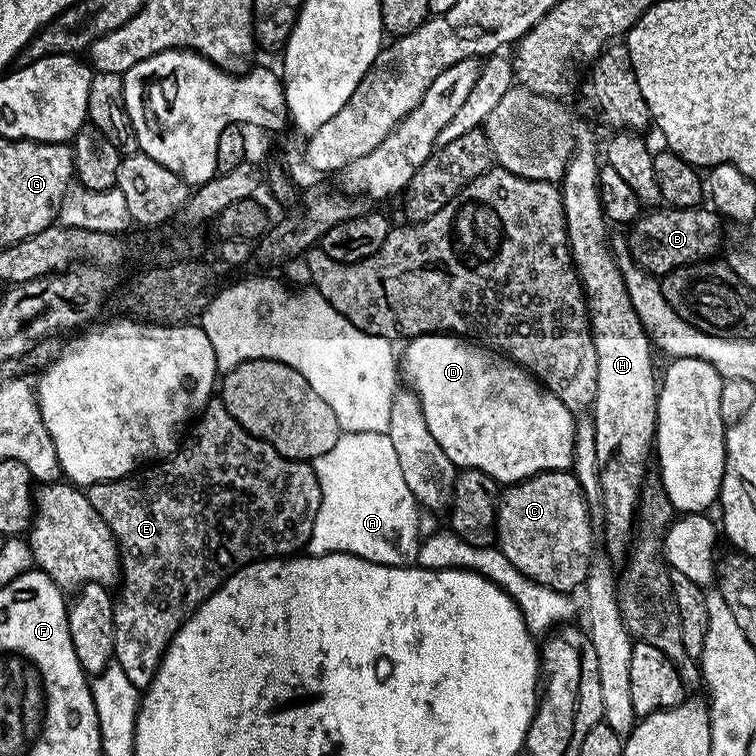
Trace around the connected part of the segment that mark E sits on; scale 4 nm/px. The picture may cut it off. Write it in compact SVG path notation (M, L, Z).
M219 398L209 400L198 419L191 425L190 431L183 437L180 447L172 453L167 462L160 462L155 466L137 470L131 476L124 476L121 480L103 480L101 484L87 485L86 491L90 506L94 506L94 510L98 510L98 514L102 514L102 522L106 522L106 526L110 526L120 554L122 583L119 585L121 588L120 596L118 592L118 603L112 609L114 630L116 631L116 641L112 651L114 663L122 666L126 678L130 678L130 682L134 682L134 686L141 690L147 690L152 685L152 675L158 670L160 660L164 657L164 651L167 650L168 643L174 638L176 631L208 599L210 594L214 594L235 574L238 568L242 568L246 564L253 564L256 560L288 558L299 553L302 546L307 545L310 534L314 530L314 518L318 518L318 506L322 498L322 490L318 486L318 478L311 463L287 460L282 454L278 454L278 450L274 450L274 446L249 434L232 417L230 410L226 410L226 406Z

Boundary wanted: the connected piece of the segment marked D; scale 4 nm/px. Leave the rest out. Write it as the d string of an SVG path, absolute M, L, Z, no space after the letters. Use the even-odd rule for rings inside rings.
M451 334L418 336L415 337L414 342L405 344L408 345L404 348L404 356L402 352L403 379L404 376L408 379L407 387L415 392L416 397L420 400L422 414L426 418L426 426L430 426L430 434L434 434L434 442L438 442L438 446L442 446L446 458L450 458L450 462L456 465L457 469L473 468L479 472L485 472L493 480L504 486L515 486L521 480L527 480L530 476L537 476L540 472L562 472L571 469L572 455L574 454L574 446L576 445L577 417L574 415L573 409L566 407L528 369L521 368L515 360L509 360L507 356L479 342L473 343L471 339L462 336Z

